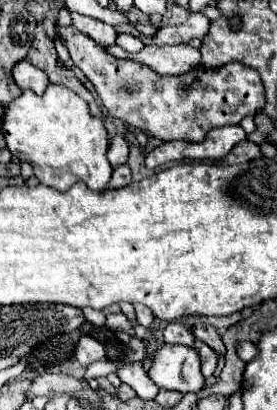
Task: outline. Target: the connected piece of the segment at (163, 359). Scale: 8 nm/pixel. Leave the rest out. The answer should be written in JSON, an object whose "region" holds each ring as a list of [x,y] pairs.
{"region":[[[164,344],[156,350],[148,374],[158,388],[176,390],[182,394],[200,392],[206,382],[200,370],[198,352],[190,346]]]}

